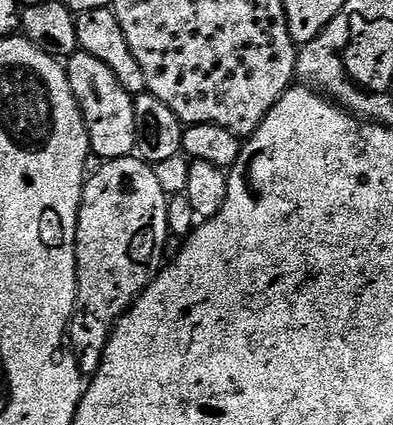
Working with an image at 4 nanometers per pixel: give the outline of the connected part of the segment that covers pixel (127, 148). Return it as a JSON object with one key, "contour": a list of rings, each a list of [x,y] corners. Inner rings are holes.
{"contour":[[[77,51],[73,57],[67,58],[66,68],[70,87],[74,91],[76,102],[88,128],[91,152],[95,156],[97,153],[104,161],[133,156],[136,153],[134,97],[131,92],[128,94],[120,86],[120,81],[116,78],[117,70],[102,63],[102,59],[94,59],[94,55],[83,51]]]}

